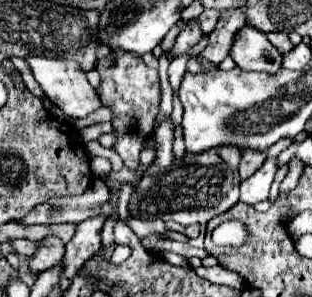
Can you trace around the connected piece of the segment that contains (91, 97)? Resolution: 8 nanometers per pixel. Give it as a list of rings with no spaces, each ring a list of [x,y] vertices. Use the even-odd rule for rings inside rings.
[[[31,57],[27,63],[33,71],[33,77],[41,85],[41,89],[45,91],[45,97],[49,97],[49,101],[53,101],[53,105],[57,105],[67,117],[85,119],[91,113],[95,113],[97,109],[101,109],[101,99],[99,99],[97,91],[89,85],[85,73],[81,71],[81,67],[77,67],[75,61],[71,61],[71,59]]]

